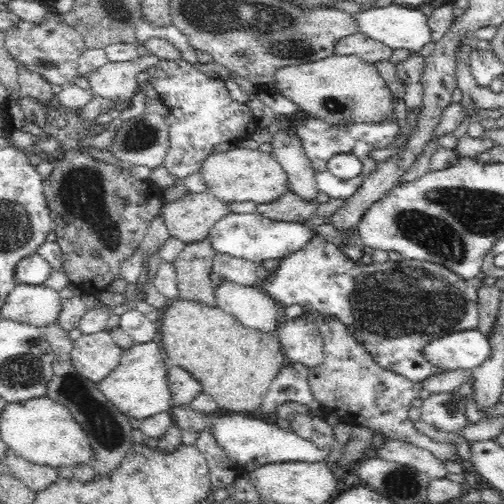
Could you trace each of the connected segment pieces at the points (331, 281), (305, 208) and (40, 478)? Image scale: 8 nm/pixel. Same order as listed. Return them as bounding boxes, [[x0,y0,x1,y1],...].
[[258,234,479,383],[256,190,318,223],[2,449,58,493]]

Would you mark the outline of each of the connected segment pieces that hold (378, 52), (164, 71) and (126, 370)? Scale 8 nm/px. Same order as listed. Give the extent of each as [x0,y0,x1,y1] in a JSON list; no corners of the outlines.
[[335,31,393,64],[145,58,259,181],[96,339,172,421]]

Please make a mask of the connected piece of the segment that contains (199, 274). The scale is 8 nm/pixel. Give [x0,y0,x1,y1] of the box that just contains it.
[173,237,217,306]

